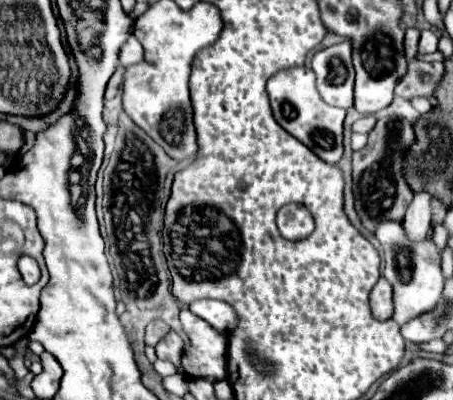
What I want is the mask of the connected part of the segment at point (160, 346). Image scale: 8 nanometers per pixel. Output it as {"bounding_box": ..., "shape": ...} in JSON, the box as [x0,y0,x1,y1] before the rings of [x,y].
{"bounding_box":[155,331,189,381],"shape":[[[169,331],[169,333],[155,345],[155,351],[157,351],[157,353],[173,353],[173,365],[177,367],[177,373],[179,373],[185,381],[189,381],[187,373],[185,373],[183,367],[181,367],[183,349],[185,349],[185,343],[183,343],[183,339],[181,339],[175,331]]]}

